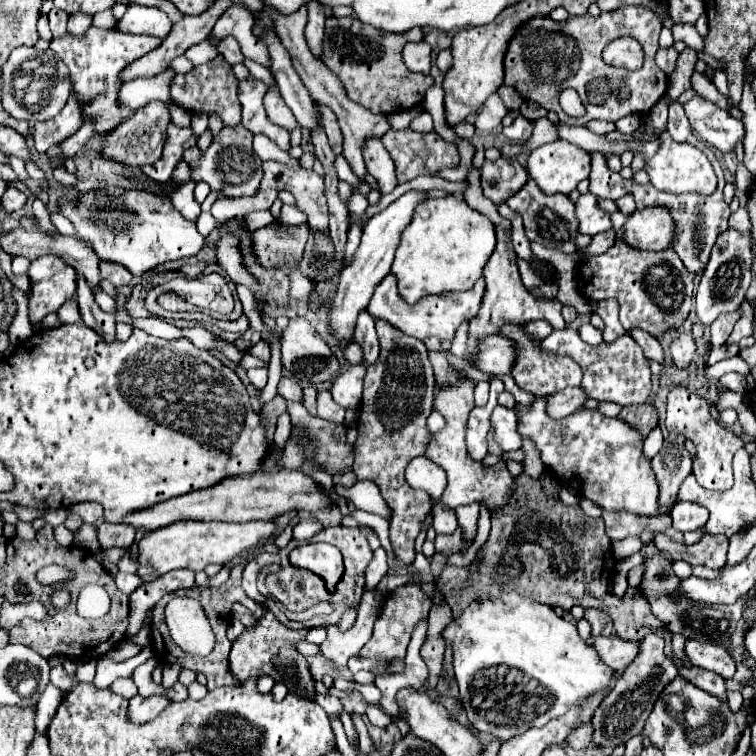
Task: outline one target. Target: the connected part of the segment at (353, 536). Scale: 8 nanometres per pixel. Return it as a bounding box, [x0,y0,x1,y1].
[314,526,372,610]

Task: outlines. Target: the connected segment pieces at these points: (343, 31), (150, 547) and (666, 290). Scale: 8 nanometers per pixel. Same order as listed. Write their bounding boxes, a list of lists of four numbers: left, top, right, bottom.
[[322,16,434,114],[136,522,274,582],[578,240,694,336]]

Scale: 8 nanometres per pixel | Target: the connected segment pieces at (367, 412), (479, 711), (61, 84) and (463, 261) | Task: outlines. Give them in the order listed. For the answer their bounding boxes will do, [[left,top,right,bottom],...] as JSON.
[[352,320,436,565],[442,592,612,742],[2,46,72,122],[390,196,496,304]]

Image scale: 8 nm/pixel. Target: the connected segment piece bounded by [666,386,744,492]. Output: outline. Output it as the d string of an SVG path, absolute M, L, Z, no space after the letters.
M672 388L668 394L668 412L666 412L666 430L670 434L684 434L696 444L696 460L693 461L692 473L700 486L706 490L730 490L732 488L732 456L738 448L744 446L740 436L736 436L728 426L720 424L710 416L710 402L698 398L686 388Z

